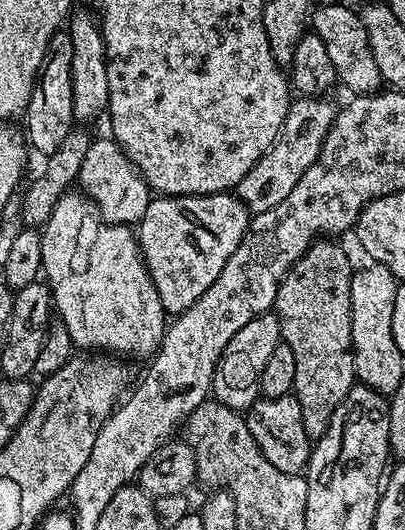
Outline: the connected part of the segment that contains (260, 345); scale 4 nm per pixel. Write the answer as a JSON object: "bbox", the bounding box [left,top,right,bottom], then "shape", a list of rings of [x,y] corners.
{"bbox":[212,311,281,412],"shape":[[[271,311],[257,316],[253,321],[249,321],[244,328],[239,329],[218,359],[212,383],[214,400],[237,412],[248,410],[260,396],[261,372],[265,369],[270,354],[281,342],[280,321]]]}

